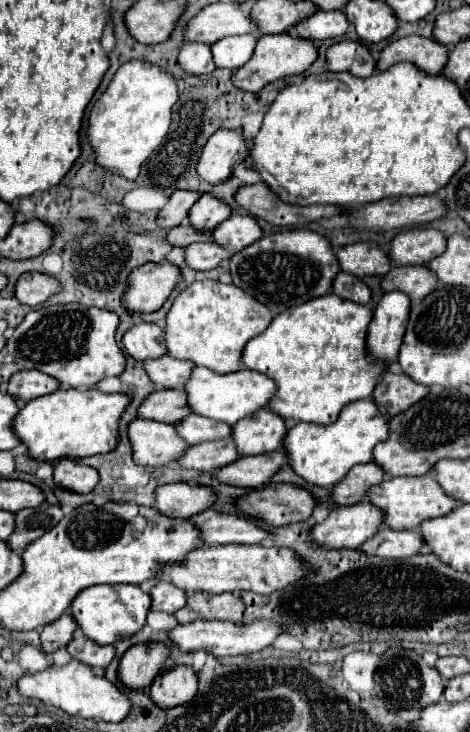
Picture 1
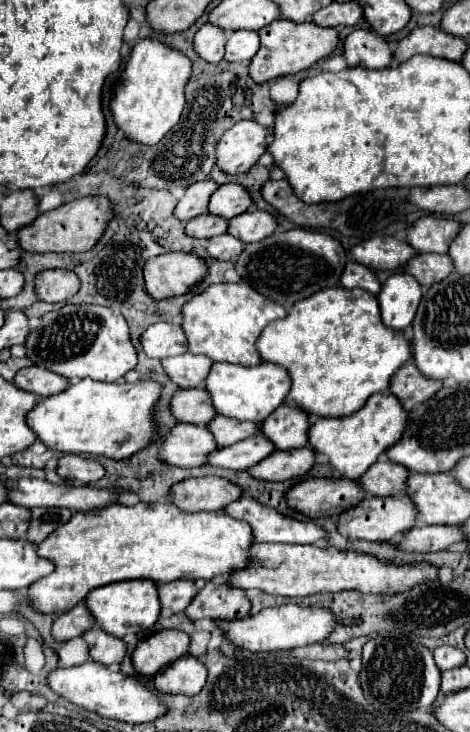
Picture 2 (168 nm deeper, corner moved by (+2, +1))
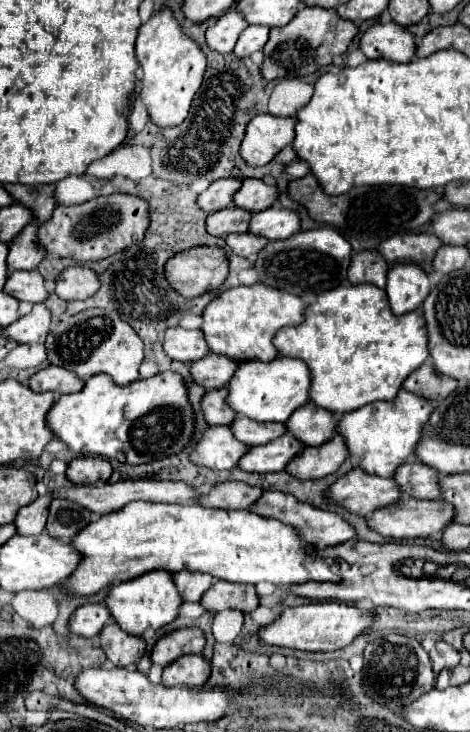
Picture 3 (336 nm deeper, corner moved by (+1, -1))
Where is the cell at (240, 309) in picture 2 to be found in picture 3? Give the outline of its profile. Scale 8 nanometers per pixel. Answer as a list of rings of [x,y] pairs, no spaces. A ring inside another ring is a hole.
[[[254,284],[254,286],[236,286],[236,288],[228,288],[224,292],[220,292],[206,308],[202,314],[202,332],[204,332],[204,340],[210,348],[210,352],[214,354],[224,354],[236,362],[244,362],[244,360],[260,360],[260,362],[270,362],[278,356],[272,338],[274,334],[284,328],[284,326],[296,326],[304,320],[304,308],[306,304],[302,302],[302,298],[298,296],[290,296],[288,292],[278,292],[276,288],[266,288],[264,284]]]

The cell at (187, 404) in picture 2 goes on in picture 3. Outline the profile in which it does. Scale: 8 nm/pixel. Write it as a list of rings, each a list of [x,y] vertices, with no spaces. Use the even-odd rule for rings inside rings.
[[[218,388],[218,390],[208,390],[202,400],[200,400],[200,408],[204,414],[206,424],[210,426],[218,426],[224,424],[228,426],[234,420],[234,410],[230,410],[230,406],[226,404],[226,388]]]

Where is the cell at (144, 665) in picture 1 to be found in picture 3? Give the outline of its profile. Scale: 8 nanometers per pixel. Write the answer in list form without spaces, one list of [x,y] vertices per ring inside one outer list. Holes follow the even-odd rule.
[[[180,628],[170,634],[164,634],[152,648],[152,664],[168,666],[176,658],[186,654],[200,654],[206,644],[204,634],[198,628]]]

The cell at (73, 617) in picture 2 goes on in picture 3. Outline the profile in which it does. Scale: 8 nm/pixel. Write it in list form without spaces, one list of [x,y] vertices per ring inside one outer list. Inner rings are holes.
[[[84,604],[74,610],[74,614],[68,620],[68,632],[72,636],[82,638],[94,638],[100,634],[102,626],[110,620],[110,612],[104,604]]]

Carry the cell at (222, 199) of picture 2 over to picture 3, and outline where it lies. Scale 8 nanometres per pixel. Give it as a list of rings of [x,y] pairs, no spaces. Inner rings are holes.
[[[242,180],[240,190],[232,196],[232,202],[236,208],[242,208],[250,214],[258,210],[270,208],[278,198],[278,190],[272,184],[266,184],[262,180]]]

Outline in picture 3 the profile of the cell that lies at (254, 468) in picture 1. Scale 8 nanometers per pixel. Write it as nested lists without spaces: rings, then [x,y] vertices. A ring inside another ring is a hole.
[[[334,436],[332,440],[324,442],[316,448],[304,448],[298,456],[294,456],[286,464],[286,474],[298,478],[298,480],[314,480],[324,478],[338,470],[338,466],[348,456],[346,446],[342,444],[342,438]]]

